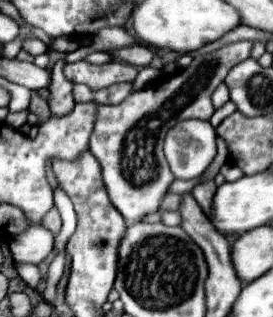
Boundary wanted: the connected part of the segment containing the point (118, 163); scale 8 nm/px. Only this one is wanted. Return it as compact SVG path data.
M238 41L218 51L196 55L188 69L180 69L178 73L148 89L128 95L122 103L98 105L98 117L90 137L90 151L104 167L102 177L110 201L128 223L142 221L148 213L158 211L170 183L174 181L174 175L162 153L166 133L184 119L208 121L214 113L214 105L210 101L214 89L226 79L234 65L250 57L250 51L250 41Z

